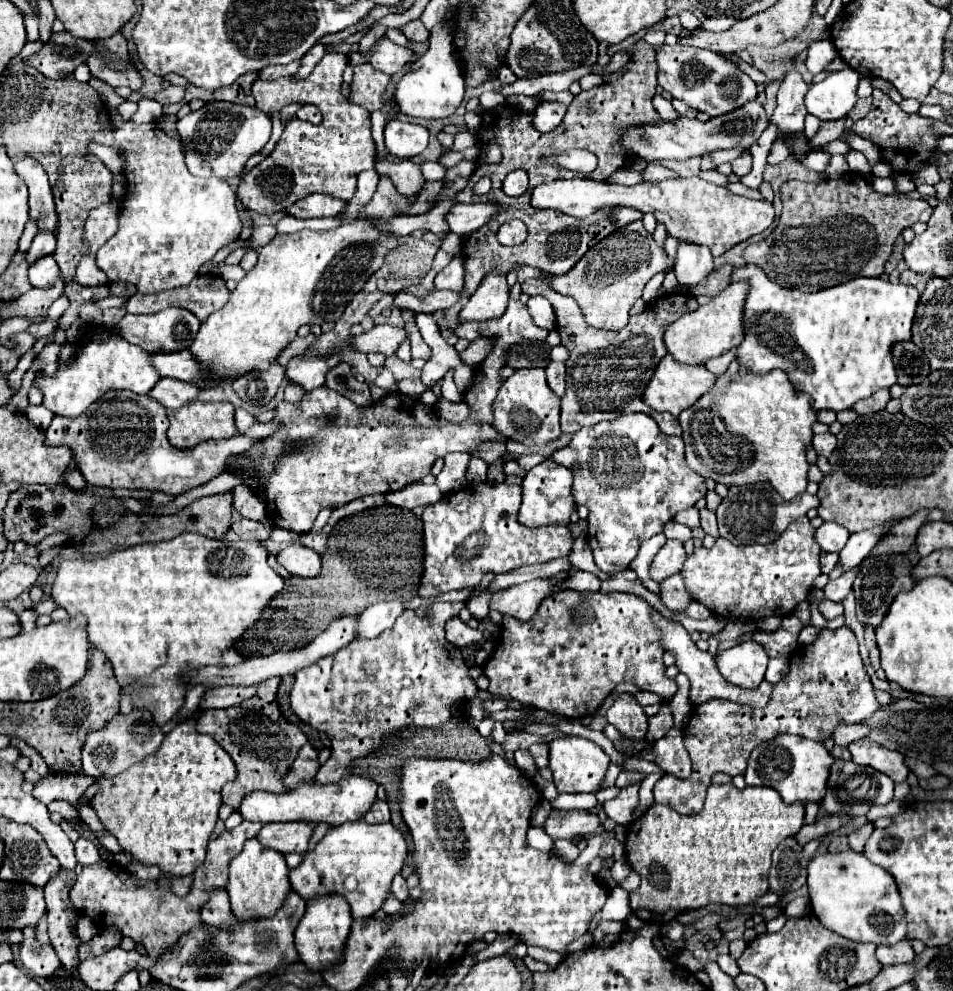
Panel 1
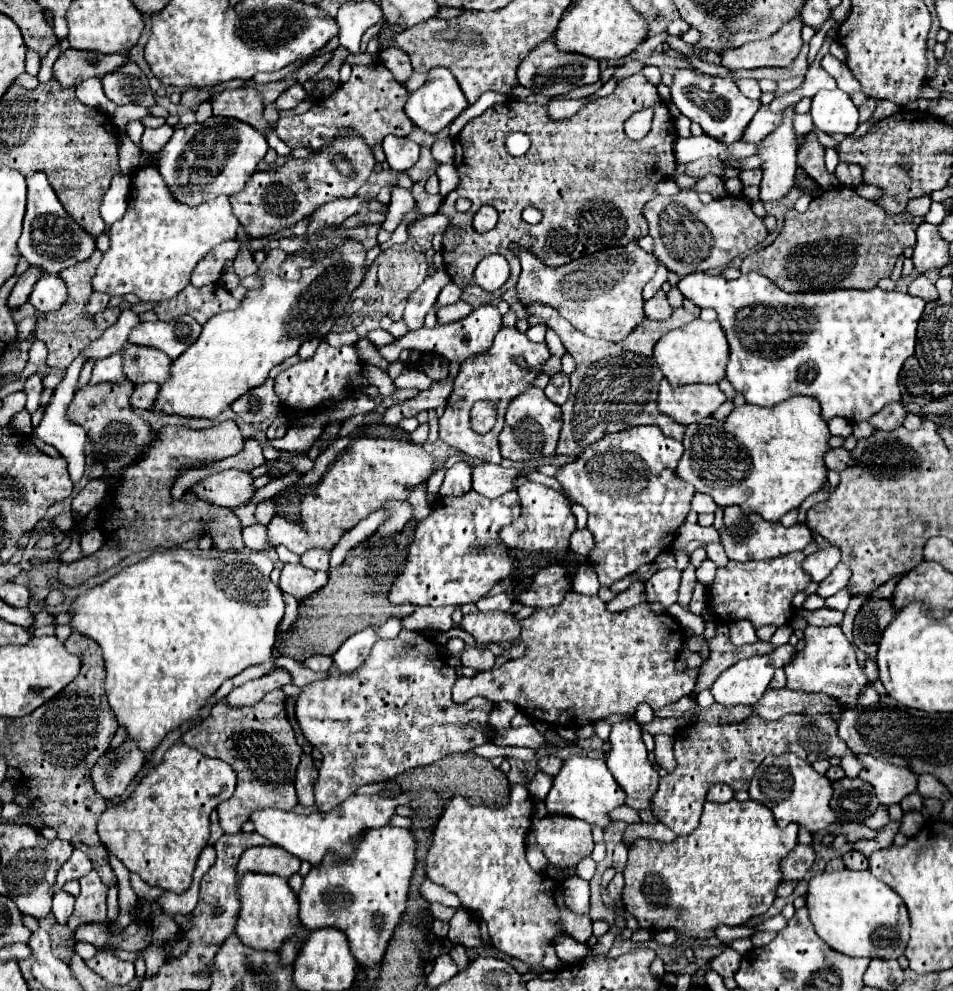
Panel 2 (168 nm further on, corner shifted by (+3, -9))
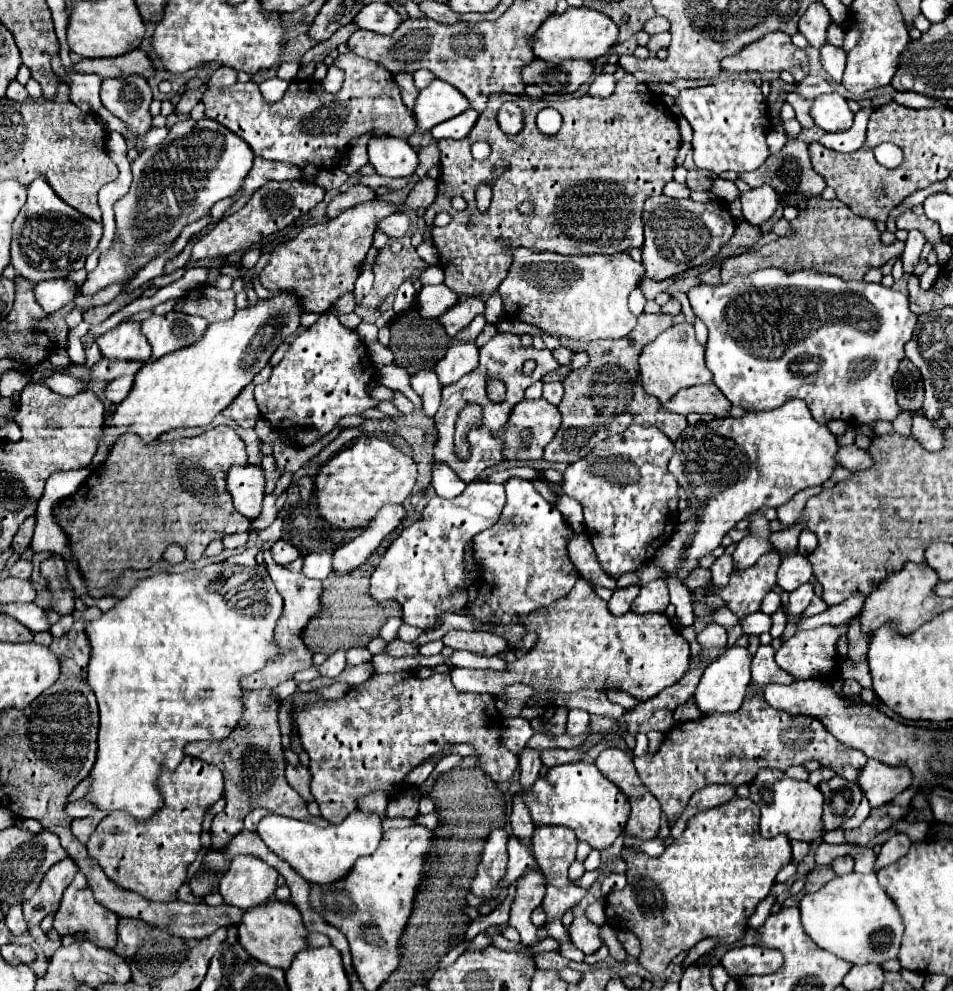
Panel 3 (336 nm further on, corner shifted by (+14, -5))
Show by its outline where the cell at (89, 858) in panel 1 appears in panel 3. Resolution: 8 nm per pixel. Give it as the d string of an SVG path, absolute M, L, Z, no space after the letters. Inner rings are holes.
M70 858L60 860L46 872L36 894L32 894L26 902L22 902L24 920L28 922L28 926L38 926L48 914L58 910L62 894L68 888L68 884L74 880L76 872L78 868Z

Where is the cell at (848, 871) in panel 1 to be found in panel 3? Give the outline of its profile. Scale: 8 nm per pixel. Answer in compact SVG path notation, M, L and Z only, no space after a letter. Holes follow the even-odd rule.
M876 872L870 874L842 874L822 886L814 894L806 894L800 900L802 926L808 936L834 956L850 964L882 964L898 956L904 924L896 904L882 890Z

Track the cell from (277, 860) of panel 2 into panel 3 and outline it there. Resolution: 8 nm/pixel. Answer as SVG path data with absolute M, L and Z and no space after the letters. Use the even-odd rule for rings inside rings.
M254 856L232 858L230 870L220 880L224 904L250 908L264 904L276 890L278 872Z

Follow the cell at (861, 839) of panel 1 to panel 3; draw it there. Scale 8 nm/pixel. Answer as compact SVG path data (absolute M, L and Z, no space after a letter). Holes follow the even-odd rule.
M840 856L840 858L836 858L836 860L832 862L832 870L834 870L836 874L848 874L848 872L852 872L852 868L854 868L852 856Z

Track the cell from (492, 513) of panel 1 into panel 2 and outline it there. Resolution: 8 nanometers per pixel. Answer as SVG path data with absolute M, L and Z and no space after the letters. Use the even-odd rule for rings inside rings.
M475 490L459 498L439 498L431 514L417 524L415 540L403 574L389 590L393 604L411 602L417 606L445 606L477 602L493 584L519 570L519 562L509 556L509 548L499 538L499 530L519 518L519 496L515 490L489 500Z

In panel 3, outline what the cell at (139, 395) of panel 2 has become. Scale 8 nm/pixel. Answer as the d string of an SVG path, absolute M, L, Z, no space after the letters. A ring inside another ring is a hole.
M122 376L122 378L116 378L116 380L112 380L112 382L106 384L104 396L106 396L110 402L120 404L120 402L128 396L132 384L134 384L134 376Z

